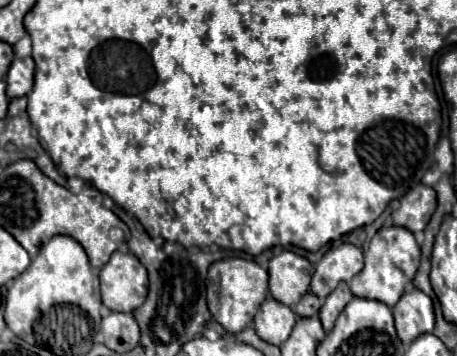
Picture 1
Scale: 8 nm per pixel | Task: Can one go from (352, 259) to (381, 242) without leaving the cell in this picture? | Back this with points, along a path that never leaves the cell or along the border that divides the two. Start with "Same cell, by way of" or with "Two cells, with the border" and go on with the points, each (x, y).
Two cells, with the border (347, 282), (350, 282), (352, 280), (352, 277), (354, 277), (354, 275), (357, 275), (364, 268), (364, 250)

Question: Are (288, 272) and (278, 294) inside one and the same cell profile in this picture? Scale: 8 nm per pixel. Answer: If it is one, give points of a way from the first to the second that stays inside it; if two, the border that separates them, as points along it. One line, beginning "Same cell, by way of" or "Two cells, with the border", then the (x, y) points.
Same cell, by way of (281, 291)

